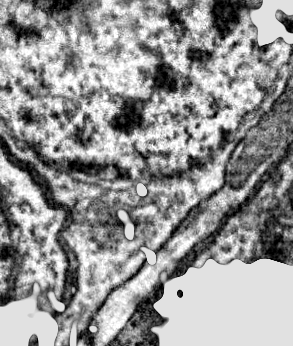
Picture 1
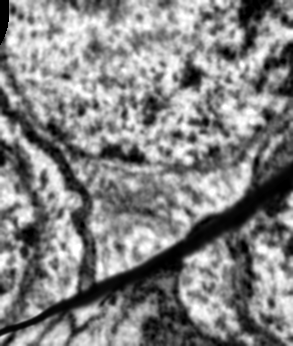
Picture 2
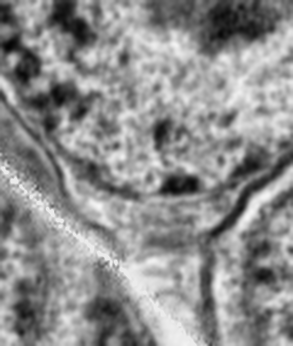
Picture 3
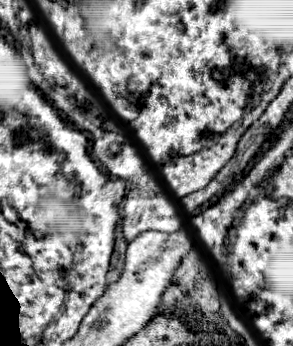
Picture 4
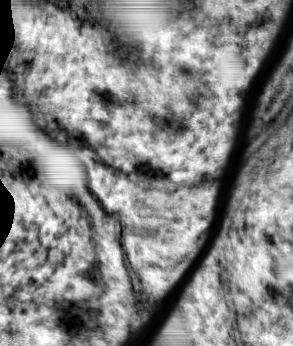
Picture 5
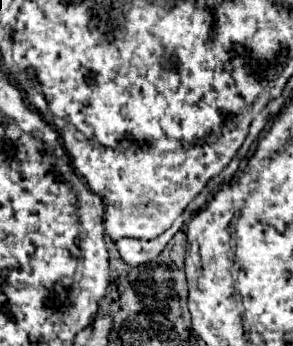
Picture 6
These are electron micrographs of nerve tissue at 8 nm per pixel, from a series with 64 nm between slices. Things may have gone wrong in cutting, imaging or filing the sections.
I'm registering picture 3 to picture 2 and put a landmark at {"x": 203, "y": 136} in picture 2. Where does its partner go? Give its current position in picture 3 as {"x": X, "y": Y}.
{"x": 106, "y": 159}

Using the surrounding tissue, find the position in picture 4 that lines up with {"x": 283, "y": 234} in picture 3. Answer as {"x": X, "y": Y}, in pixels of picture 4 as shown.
{"x": 35, "y": 185}

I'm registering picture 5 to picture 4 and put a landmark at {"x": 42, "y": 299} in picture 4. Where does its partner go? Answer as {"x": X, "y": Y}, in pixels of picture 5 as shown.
{"x": 35, "y": 330}

